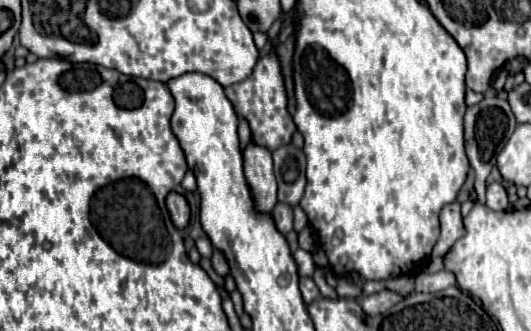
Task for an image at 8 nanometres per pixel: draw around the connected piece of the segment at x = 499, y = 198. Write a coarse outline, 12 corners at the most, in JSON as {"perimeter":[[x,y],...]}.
{"perimeter":[[498,182],[488,186],[486,206],[506,210],[508,194]]}

